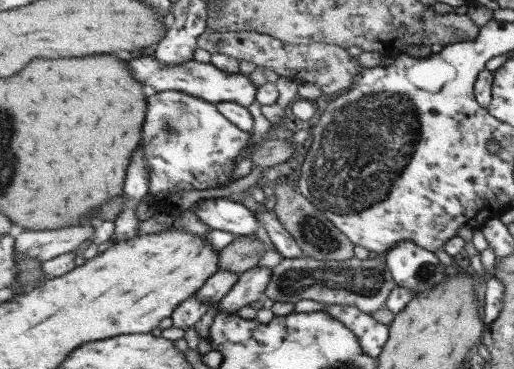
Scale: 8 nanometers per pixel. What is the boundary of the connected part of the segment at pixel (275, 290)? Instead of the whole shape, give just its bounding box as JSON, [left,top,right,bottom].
[265,256,397,314]

